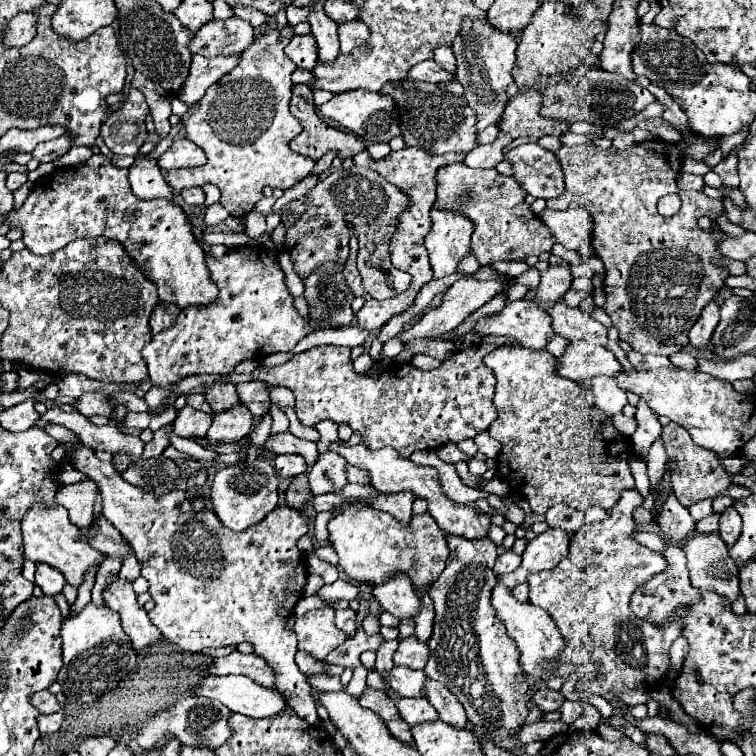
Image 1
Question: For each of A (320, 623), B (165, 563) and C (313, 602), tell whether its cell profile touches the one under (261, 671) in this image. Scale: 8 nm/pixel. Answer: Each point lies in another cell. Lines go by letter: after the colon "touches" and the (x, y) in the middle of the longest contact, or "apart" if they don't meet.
A: apart
B: touches (269, 664)
C: apart

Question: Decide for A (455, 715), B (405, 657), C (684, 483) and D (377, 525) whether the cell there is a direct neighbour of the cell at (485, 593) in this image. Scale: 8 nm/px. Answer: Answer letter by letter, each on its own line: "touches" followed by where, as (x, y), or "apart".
A: touches (453, 694)
B: touches (429, 655)
C: apart
D: touches (446, 562)

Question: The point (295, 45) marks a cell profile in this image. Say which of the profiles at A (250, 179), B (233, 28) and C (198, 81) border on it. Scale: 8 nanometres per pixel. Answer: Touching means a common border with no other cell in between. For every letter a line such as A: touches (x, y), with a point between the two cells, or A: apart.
A: touches (287, 55)
B: apart
C: apart

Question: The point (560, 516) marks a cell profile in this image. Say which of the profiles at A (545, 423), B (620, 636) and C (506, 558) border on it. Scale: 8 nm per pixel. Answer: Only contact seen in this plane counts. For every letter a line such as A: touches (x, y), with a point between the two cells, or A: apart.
A: touches (566, 505)
B: touches (579, 529)
C: apart

